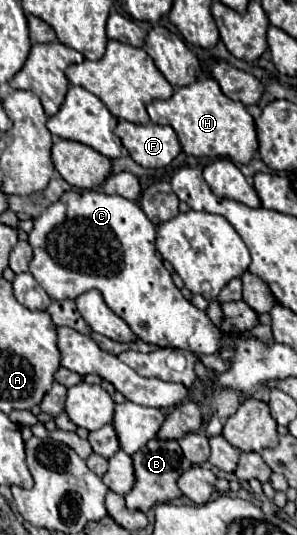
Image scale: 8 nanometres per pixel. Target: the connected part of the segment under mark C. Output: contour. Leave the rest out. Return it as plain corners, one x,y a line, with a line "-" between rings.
88,189
66,191
54,205
50,205
36,221
28,237
34,249
34,259
30,263
30,273
40,283
40,287
50,295
50,299
64,301
76,299
80,287
94,287
102,293
106,305
122,317
140,341
154,343
158,347
174,347
192,353
212,355
220,343
220,331
212,325
208,315
196,309
180,289
174,285
170,271
164,267
156,253
156,227
144,215
138,203
128,201
120,195
104,195

